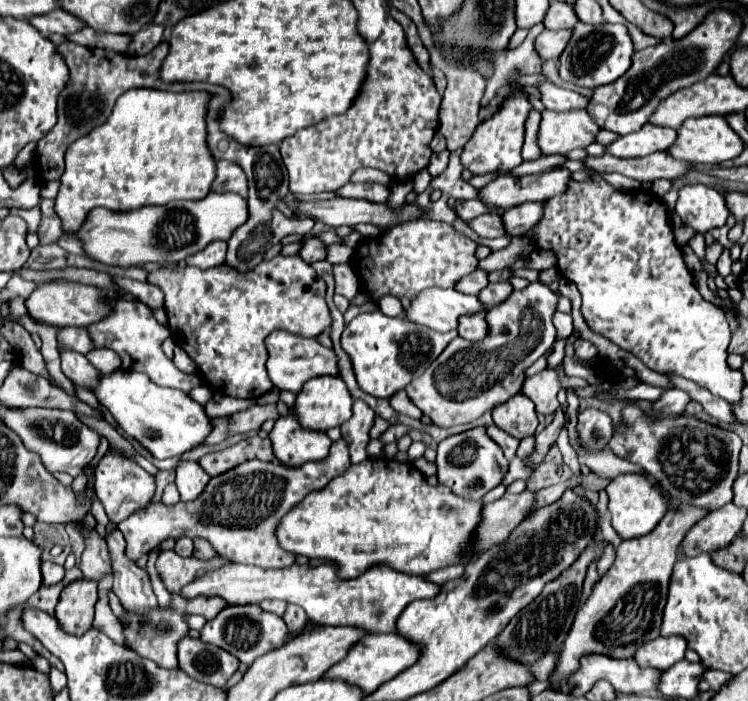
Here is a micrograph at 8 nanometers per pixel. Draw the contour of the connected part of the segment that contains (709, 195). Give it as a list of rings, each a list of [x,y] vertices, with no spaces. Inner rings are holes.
[[[690,184],[680,188],[678,194],[676,214],[688,228],[696,232],[708,232],[726,224],[730,210],[718,190],[704,184]]]

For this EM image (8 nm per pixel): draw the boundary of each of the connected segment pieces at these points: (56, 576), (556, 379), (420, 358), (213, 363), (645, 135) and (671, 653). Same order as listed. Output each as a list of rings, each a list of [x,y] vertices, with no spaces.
[[[42,562],[42,578],[44,578],[46,586],[56,584],[64,578],[64,568],[54,564],[54,562]]]
[[[546,368],[536,376],[530,376],[524,380],[524,394],[534,402],[536,414],[548,416],[554,414],[554,410],[560,406],[556,400],[558,390],[569,387],[586,387],[589,384],[581,377],[556,376],[554,370]]]
[[[380,310],[356,316],[342,332],[340,344],[350,356],[358,386],[378,398],[390,398],[394,392],[406,388],[414,378],[422,376],[424,370],[442,354],[452,338],[458,334],[440,334],[432,328],[424,328],[408,320],[406,316],[386,316]]]
[[[276,256],[268,262],[260,262],[250,272],[238,272],[228,264],[220,264],[210,270],[200,268],[184,268],[184,270],[168,270],[160,268],[148,274],[148,282],[162,288],[168,314],[168,328],[172,332],[172,340],[186,350],[186,354],[198,366],[202,378],[212,392],[222,392],[230,398],[256,398],[272,390],[272,382],[266,374],[266,346],[264,338],[272,330],[290,330],[292,334],[316,338],[322,330],[326,330],[332,322],[330,310],[324,300],[326,282],[314,272],[310,264],[306,264],[300,256]]]
[[[648,122],[640,132],[620,136],[614,144],[610,144],[608,154],[624,158],[648,156],[658,150],[668,150],[674,144],[674,140],[676,140],[676,130]]]
[[[658,636],[656,640],[640,646],[636,650],[636,662],[646,668],[660,668],[668,670],[676,662],[684,660],[686,654],[686,640],[682,636]]]

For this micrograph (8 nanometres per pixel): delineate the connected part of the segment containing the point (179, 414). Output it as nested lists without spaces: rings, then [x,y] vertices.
[[[118,370],[112,374],[102,374],[102,384],[94,390],[94,394],[100,404],[112,412],[122,430],[136,438],[158,460],[182,456],[184,452],[202,446],[214,428],[202,404],[194,402],[188,394],[176,388],[162,388],[152,384],[152,380],[140,372]]]

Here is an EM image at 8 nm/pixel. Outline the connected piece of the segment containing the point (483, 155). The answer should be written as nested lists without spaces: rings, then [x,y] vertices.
[[[512,80],[510,86],[512,86],[512,92],[502,102],[500,110],[492,118],[480,122],[480,128],[476,128],[476,132],[472,134],[472,138],[468,140],[468,144],[462,150],[462,164],[472,174],[488,174],[488,172],[496,172],[496,170],[510,172],[512,168],[522,164],[520,152],[522,152],[522,144],[524,144],[524,124],[534,106],[530,104],[528,94],[516,84],[516,80]]]

